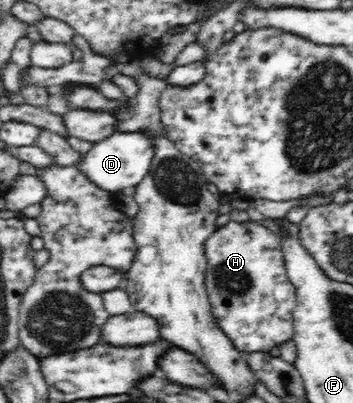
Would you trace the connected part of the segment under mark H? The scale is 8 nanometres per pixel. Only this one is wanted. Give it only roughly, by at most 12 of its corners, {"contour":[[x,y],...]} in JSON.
{"contour":[[229,221],[206,240],[218,326],[243,355],[293,340],[280,235]]}

